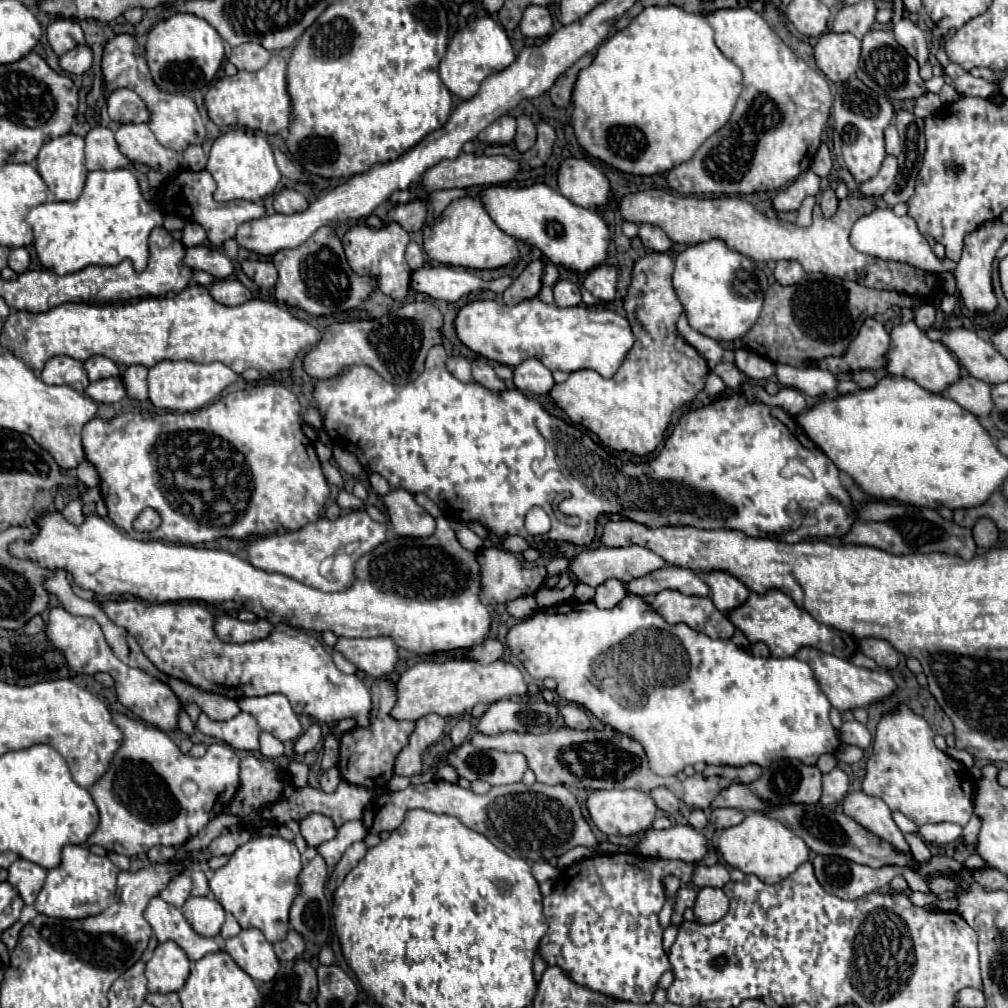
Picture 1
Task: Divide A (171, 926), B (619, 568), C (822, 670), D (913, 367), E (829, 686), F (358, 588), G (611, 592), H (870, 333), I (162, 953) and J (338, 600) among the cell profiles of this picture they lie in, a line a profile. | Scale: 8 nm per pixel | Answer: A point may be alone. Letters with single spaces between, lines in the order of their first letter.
A
B
C E
D
F J
G
H
I

